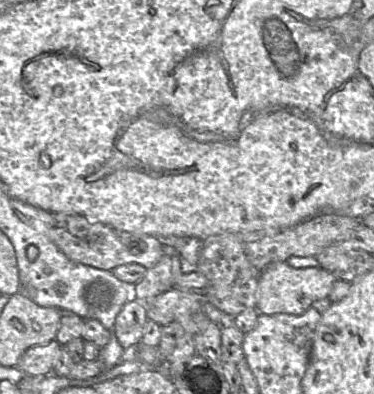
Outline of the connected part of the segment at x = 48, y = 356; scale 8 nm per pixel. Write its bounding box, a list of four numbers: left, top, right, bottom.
[19,340,62,376]

